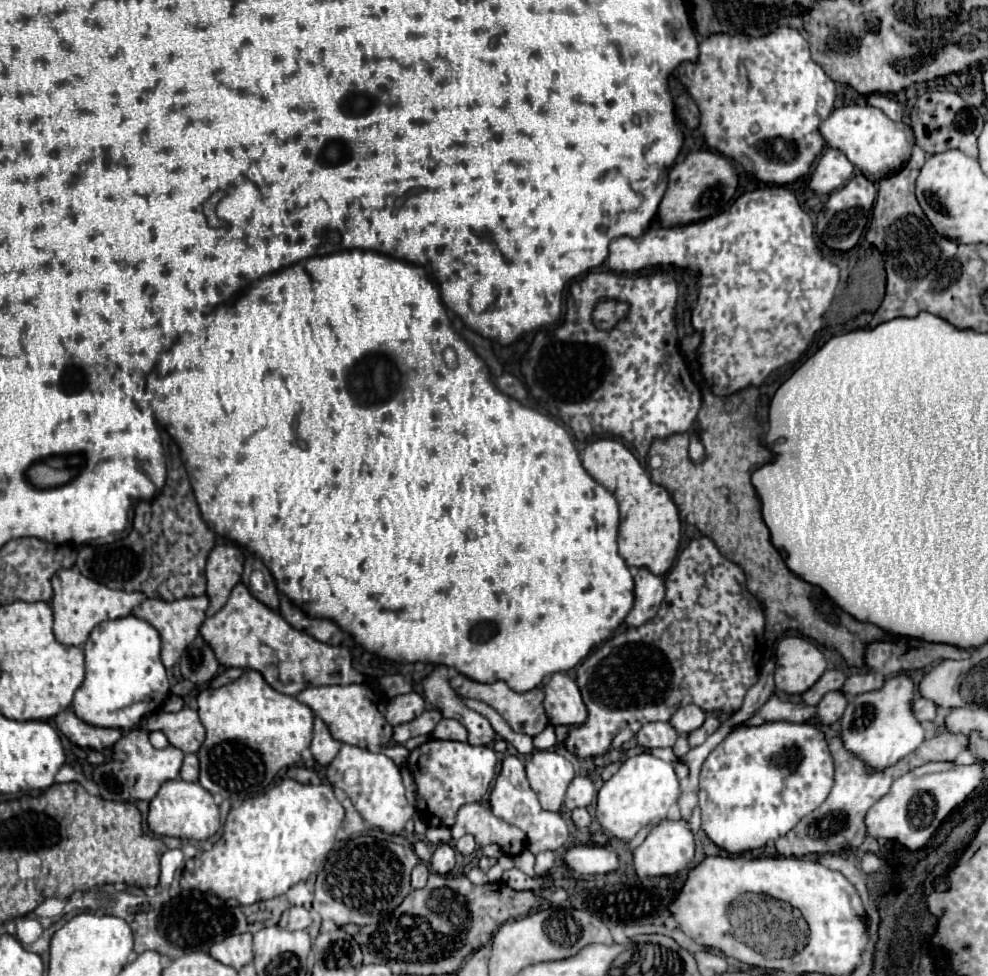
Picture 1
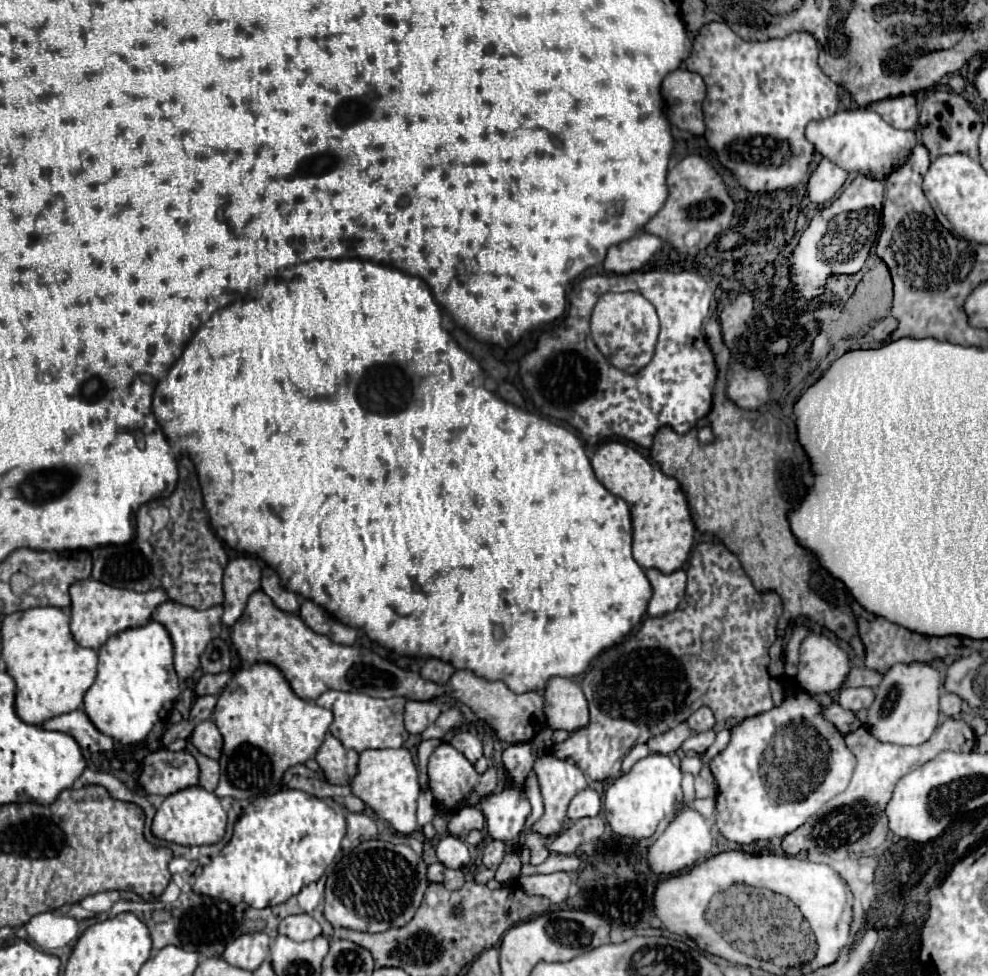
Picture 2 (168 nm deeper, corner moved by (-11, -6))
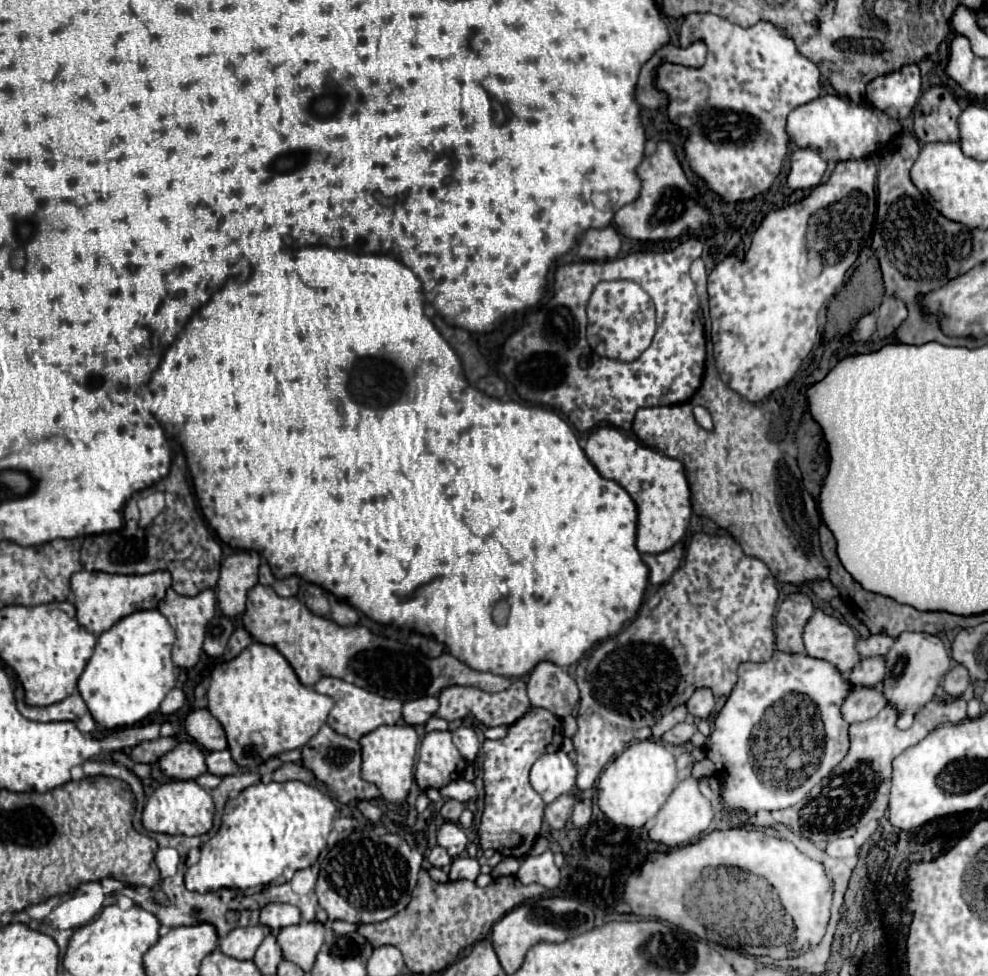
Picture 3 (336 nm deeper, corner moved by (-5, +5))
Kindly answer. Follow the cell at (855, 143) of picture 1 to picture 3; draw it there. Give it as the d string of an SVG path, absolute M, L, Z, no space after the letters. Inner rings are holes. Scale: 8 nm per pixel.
M823 95L789 113L787 133L797 147L815 149L825 161L861 161L867 159L879 145L887 145L887 141L899 135L901 125L897 119L887 117L887 113L875 107L855 105L837 95Z

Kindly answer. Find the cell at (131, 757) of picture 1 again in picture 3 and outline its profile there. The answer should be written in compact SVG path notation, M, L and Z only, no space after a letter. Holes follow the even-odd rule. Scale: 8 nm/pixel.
M181 741L175 749L159 759L159 769L165 777L197 779L207 771L205 751L193 741Z

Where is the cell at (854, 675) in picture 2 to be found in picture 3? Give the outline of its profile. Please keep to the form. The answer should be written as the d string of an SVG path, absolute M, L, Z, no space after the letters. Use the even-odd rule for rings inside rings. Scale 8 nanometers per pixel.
M881 633L881 635L873 635L869 639L859 639L857 641L857 653L861 659L883 657L891 649L891 645L893 645L893 639Z

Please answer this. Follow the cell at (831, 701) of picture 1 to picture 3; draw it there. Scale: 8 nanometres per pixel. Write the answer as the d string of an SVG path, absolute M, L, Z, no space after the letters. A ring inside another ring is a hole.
M871 657L863 659L855 669L847 675L847 681L853 687L877 687L885 677L885 659L883 657Z

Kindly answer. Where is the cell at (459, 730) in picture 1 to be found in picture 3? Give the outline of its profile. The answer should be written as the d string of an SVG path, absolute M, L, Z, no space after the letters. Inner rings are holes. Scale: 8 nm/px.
M459 725L451 731L453 735L453 743L455 747L459 749L459 753L467 759L467 761L473 761L477 757L477 751L479 751L479 739L475 735L475 731L471 727L465 727L465 725Z

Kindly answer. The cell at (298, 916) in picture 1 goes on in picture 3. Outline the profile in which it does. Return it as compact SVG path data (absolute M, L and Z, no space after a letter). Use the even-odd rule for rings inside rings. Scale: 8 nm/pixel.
M269 903L261 909L261 923L269 925L273 931L297 925L301 923L301 909L295 905L285 905L285 903Z

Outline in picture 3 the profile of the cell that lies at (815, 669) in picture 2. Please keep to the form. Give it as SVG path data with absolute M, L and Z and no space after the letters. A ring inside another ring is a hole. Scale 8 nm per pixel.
M815 611L815 615L807 621L803 641L809 657L829 661L841 675L847 675L859 663L855 631L847 623L841 623L823 611Z

